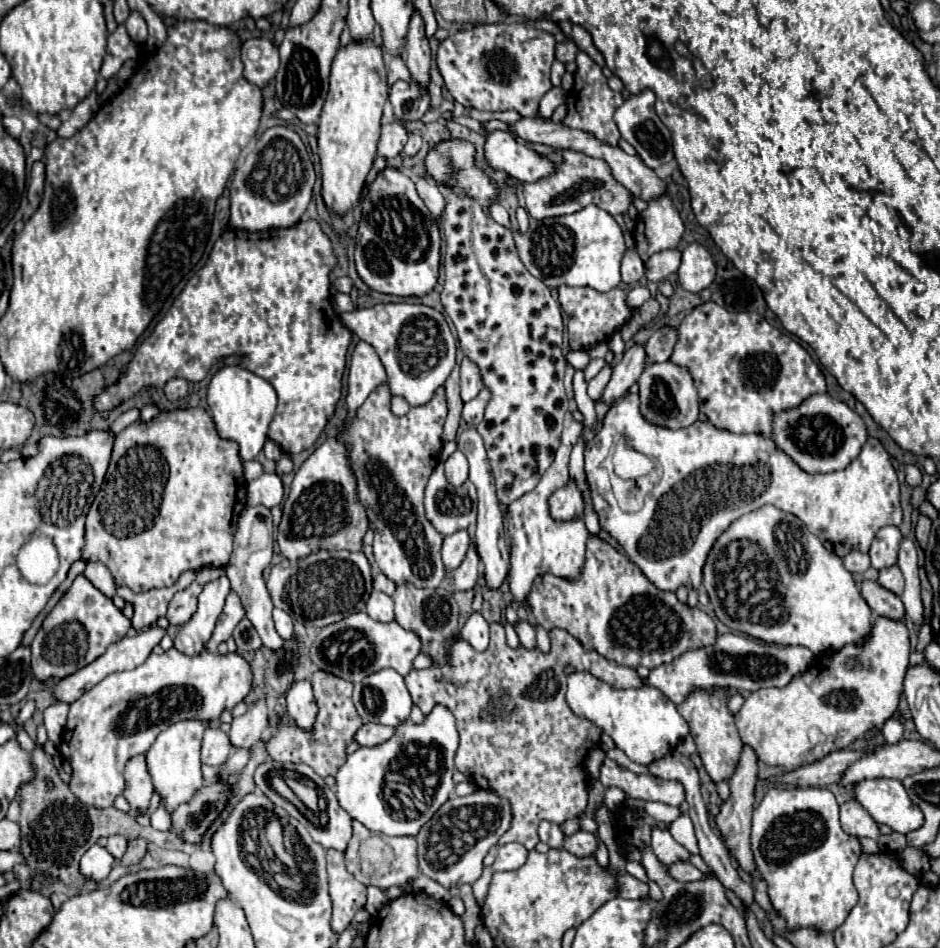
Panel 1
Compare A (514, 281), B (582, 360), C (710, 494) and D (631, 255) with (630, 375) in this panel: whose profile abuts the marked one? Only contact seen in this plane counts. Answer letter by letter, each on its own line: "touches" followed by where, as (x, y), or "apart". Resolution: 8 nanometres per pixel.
A: apart
B: apart
C: touches (619, 398)
D: apart

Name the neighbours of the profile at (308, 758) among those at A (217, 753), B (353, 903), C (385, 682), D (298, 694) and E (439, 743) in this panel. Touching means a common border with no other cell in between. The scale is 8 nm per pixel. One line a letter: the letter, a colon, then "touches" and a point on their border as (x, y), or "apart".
A: apart
B: apart
C: touches (355, 706)
D: touches (316, 715)
E: touches (342, 765)

